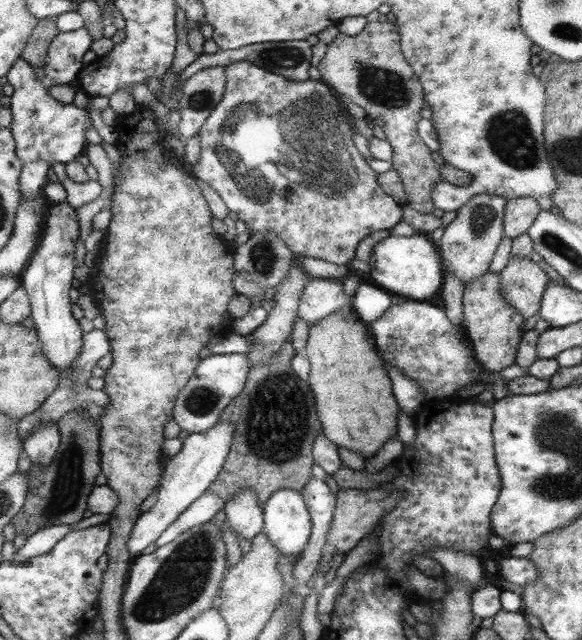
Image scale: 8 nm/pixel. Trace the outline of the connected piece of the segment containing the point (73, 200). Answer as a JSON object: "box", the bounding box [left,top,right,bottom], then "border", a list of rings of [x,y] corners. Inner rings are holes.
{"box":[50,162,101,208],"border":[[[51,162],[50,167],[57,177],[57,182],[65,189],[65,202],[71,208],[79,208],[101,194],[101,185],[97,179],[89,179],[82,183],[73,182],[67,178],[62,162]]]}

